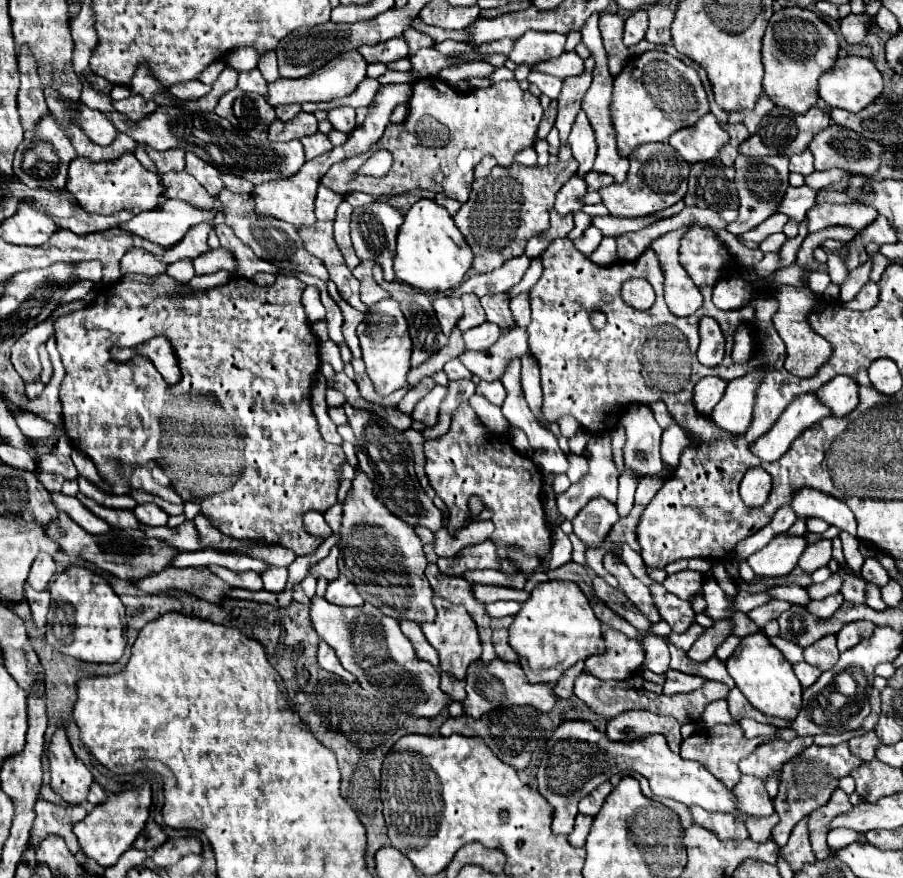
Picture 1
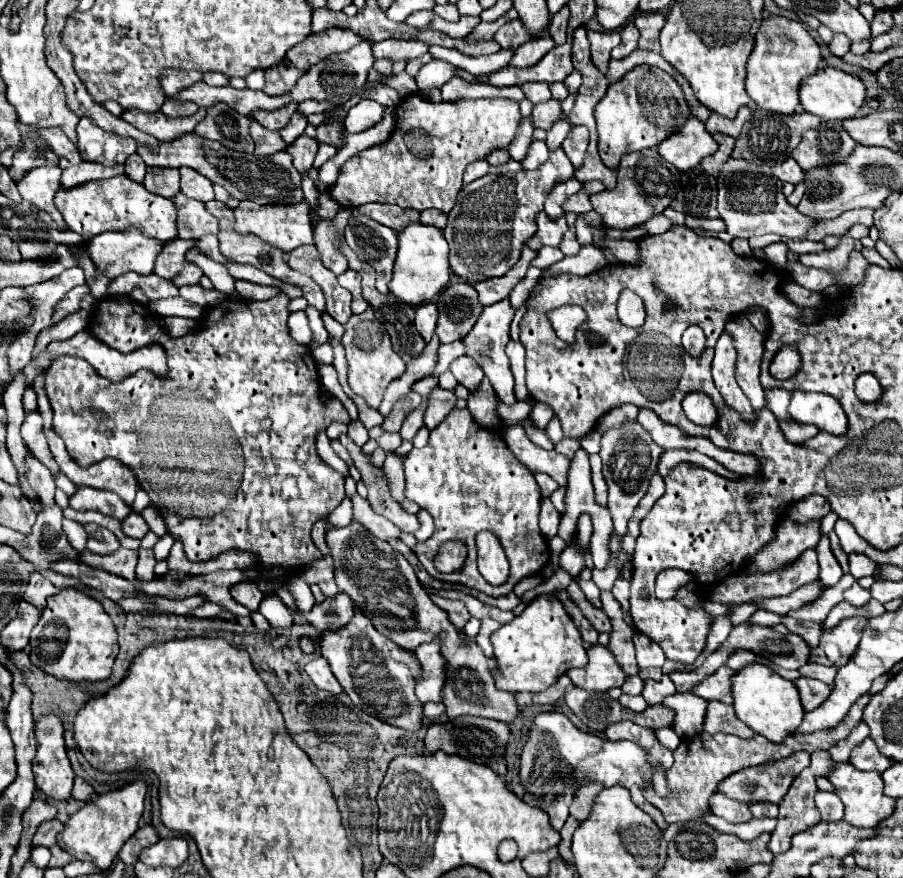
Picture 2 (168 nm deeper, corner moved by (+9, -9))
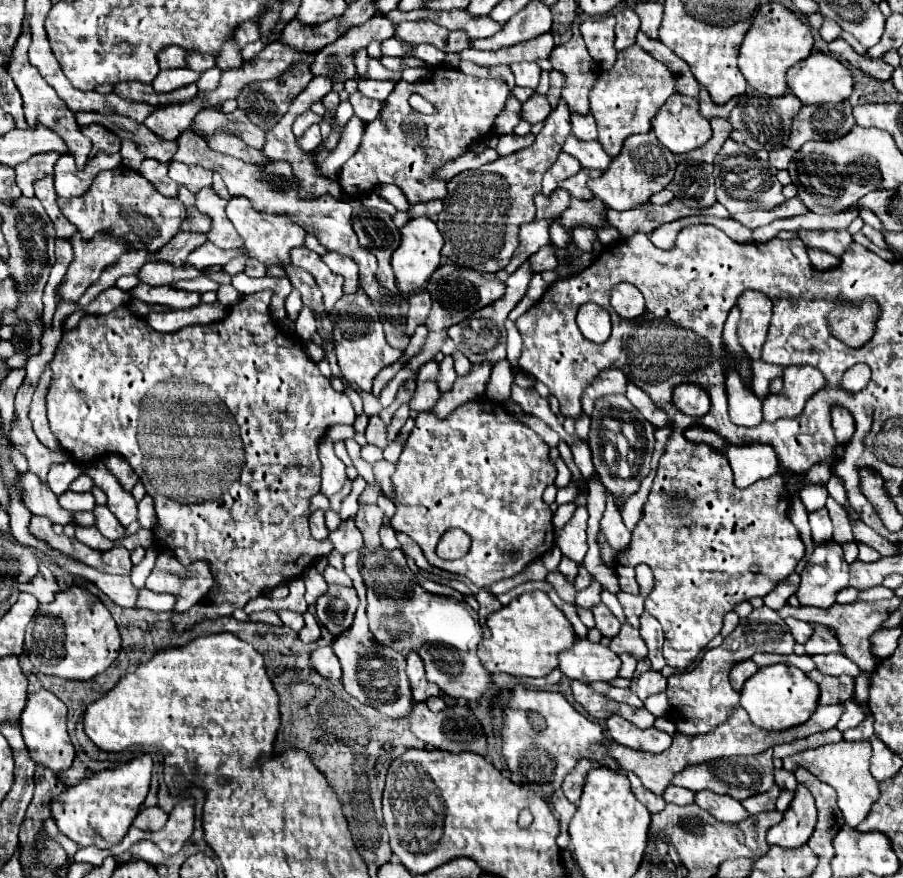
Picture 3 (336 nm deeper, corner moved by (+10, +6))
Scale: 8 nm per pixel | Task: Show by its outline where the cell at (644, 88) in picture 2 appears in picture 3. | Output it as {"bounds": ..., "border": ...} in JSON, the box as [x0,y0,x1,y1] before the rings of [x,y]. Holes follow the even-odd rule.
{"bounds":[589,45,675,157],"border":[[[631,45],[625,51],[619,51],[617,63],[609,73],[601,73],[595,81],[593,89],[589,91],[591,101],[591,113],[599,127],[599,143],[603,149],[615,157],[619,155],[623,141],[629,135],[635,133],[647,133],[651,129],[653,113],[675,93],[673,89],[673,75],[665,65],[659,65],[659,61],[653,61],[649,53],[645,53],[641,47]]]}

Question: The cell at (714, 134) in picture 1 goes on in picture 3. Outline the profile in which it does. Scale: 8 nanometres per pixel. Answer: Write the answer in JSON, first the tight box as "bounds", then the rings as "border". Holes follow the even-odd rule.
{"bounds":[651,95,711,155],"border":[[[671,95],[651,121],[657,139],[675,155],[693,151],[711,137],[711,125],[699,115],[697,99]]]}

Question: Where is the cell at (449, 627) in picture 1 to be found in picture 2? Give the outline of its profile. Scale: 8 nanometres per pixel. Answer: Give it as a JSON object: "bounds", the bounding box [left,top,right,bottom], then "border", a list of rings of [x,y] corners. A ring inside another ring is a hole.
{"bounds":[414,640,446,704],"border":[[[432,640],[428,644],[420,644],[414,650],[416,658],[422,664],[422,676],[416,684],[416,696],[418,700],[422,700],[422,704],[426,702],[440,702],[442,700],[442,688],[446,682],[446,660],[442,658],[440,652],[440,640]]]}

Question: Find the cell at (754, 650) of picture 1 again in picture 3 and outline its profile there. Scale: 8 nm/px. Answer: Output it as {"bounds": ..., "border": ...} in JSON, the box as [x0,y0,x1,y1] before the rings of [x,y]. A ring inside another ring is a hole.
{"bounds":[741,665,819,731],"border":[[[773,665],[759,669],[741,691],[741,707],[747,711],[753,725],[765,731],[783,731],[805,723],[819,701],[819,685],[807,677],[801,669],[793,669],[787,665]]]}

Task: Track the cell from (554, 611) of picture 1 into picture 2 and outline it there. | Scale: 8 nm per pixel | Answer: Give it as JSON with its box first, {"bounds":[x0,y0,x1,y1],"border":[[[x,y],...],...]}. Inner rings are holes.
{"bounds":[491,594,588,692],"border":[[[552,594],[534,598],[520,616],[491,635],[491,643],[497,662],[492,675],[496,688],[506,692],[542,692],[566,670],[582,668],[588,660],[580,630],[568,616],[562,602]]]}

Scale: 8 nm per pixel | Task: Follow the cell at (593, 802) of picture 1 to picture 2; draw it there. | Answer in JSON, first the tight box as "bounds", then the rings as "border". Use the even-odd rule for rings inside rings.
{"bounds":[570,784,602,822],"border":[[[586,784],[586,786],[578,788],[578,792],[576,792],[576,796],[574,796],[574,802],[570,804],[570,814],[572,814],[578,822],[582,822],[582,820],[586,820],[586,818],[590,816],[592,806],[594,806],[594,798],[596,798],[596,794],[598,794],[600,790],[602,790],[600,784]]]}

